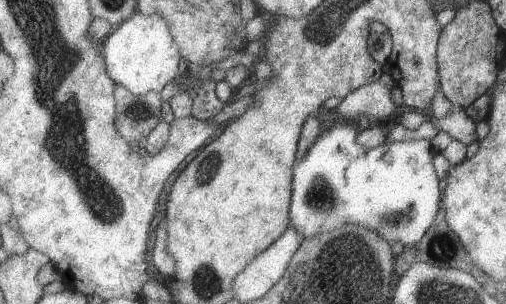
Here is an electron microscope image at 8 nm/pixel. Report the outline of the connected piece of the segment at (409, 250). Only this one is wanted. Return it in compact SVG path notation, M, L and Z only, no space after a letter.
M441 208L438 212L437 219L433 227L426 232L426 235L418 242L416 245L406 245L403 248L402 253L396 262L394 262L394 268L396 268L396 274L398 278L402 277L411 267L412 264L418 262L426 262L427 264L432 264L433 266L443 267L443 268L454 268L466 273L476 274L476 278L480 280L482 276L488 280L486 274L480 274L480 270L473 264L471 257L468 255L466 248L461 244L459 237L448 227L446 224L446 210Z

